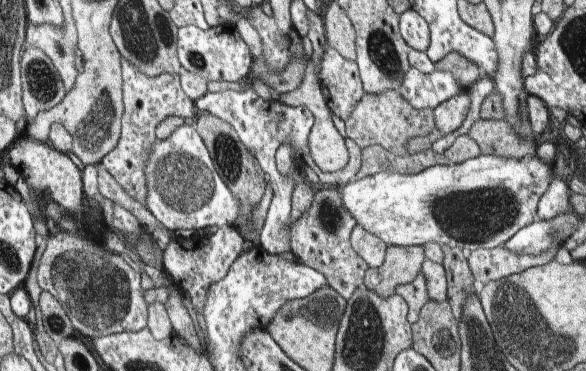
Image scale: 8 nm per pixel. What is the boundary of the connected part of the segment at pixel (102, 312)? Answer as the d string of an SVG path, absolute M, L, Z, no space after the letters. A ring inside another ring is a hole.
M57 229L46 237L46 249L36 268L37 281L43 291L48 291L65 308L71 318L77 337L89 343L96 337L113 333L138 332L147 326L149 305L145 302L140 285L140 273L135 272L118 253L106 251L80 234Z

